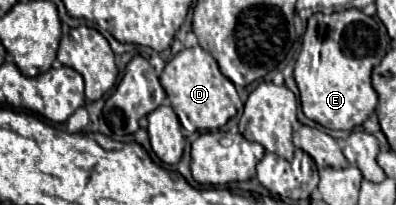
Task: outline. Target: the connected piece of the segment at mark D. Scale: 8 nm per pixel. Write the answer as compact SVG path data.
M202 47L182 49L174 59L170 59L160 75L160 83L182 127L189 132L216 131L226 125L226 121L234 117L240 107L234 85L220 73L216 59Z

